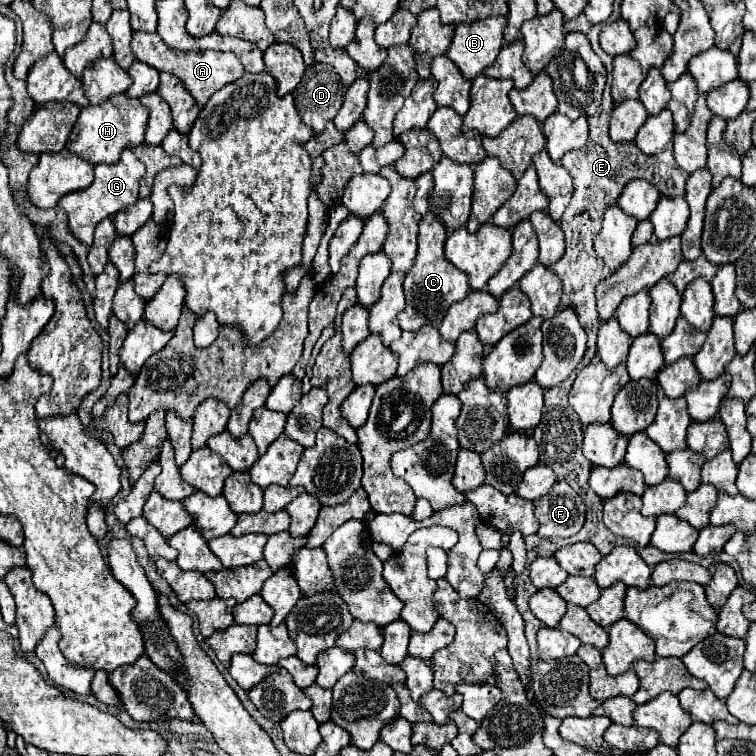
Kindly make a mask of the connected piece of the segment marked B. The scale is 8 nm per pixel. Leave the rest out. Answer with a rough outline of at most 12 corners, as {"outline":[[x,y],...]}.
{"outline":[[506,17],[456,25],[448,57],[466,79],[496,61]]}

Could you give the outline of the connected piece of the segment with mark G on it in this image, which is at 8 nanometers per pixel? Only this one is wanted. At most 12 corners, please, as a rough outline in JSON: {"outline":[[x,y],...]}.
{"outline":[[122,151],[96,165],[94,183],[58,201],[72,233],[92,245],[94,227],[138,199],[142,161]]}

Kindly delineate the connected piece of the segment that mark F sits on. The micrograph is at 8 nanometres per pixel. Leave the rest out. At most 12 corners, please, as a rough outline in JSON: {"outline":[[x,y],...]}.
{"outline":[[566,483],[534,503],[540,537],[572,537],[586,521]]}

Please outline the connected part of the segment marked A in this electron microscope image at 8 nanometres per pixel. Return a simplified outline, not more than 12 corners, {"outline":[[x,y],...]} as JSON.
{"outline":[[134,33],[138,61],[176,75],[202,107],[244,67],[234,53],[174,51]]}

